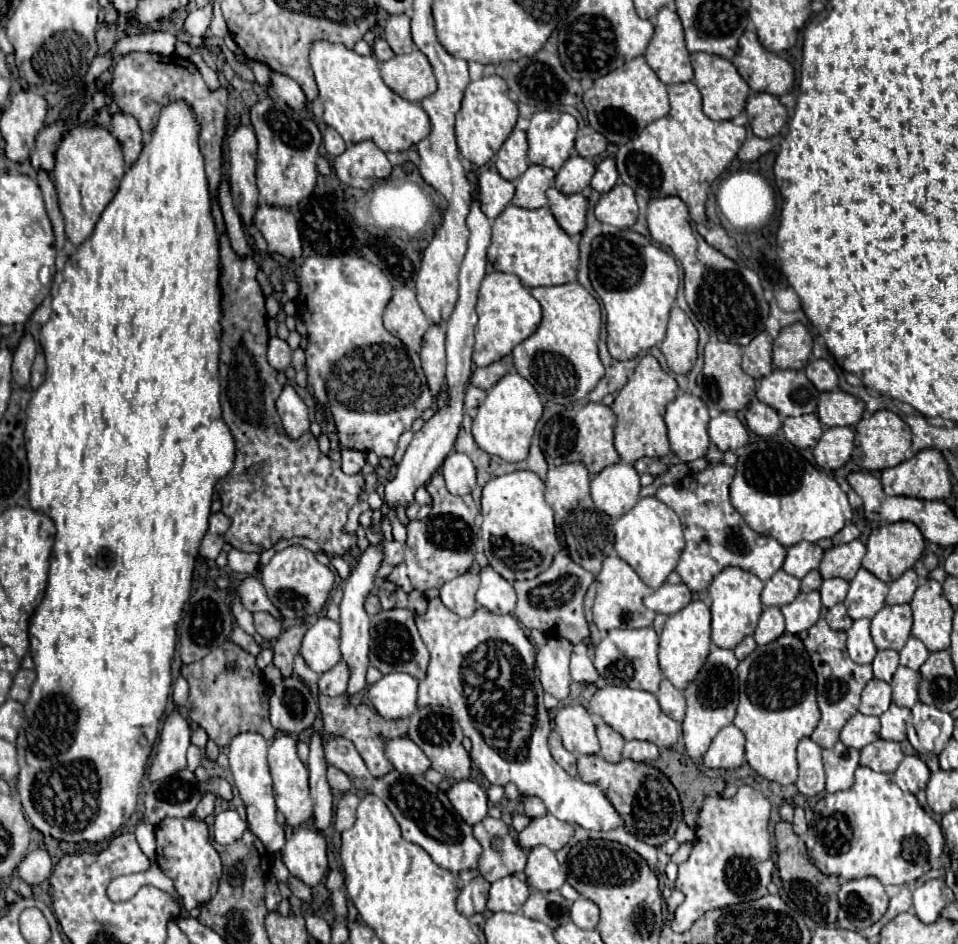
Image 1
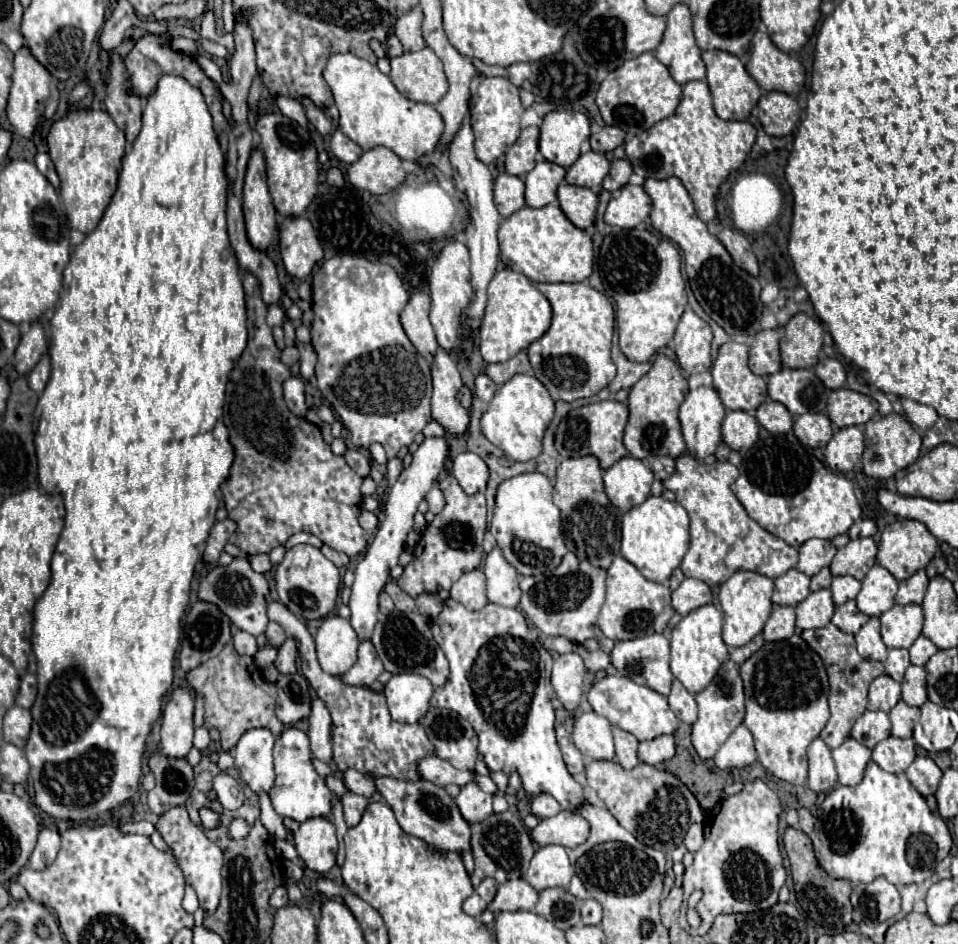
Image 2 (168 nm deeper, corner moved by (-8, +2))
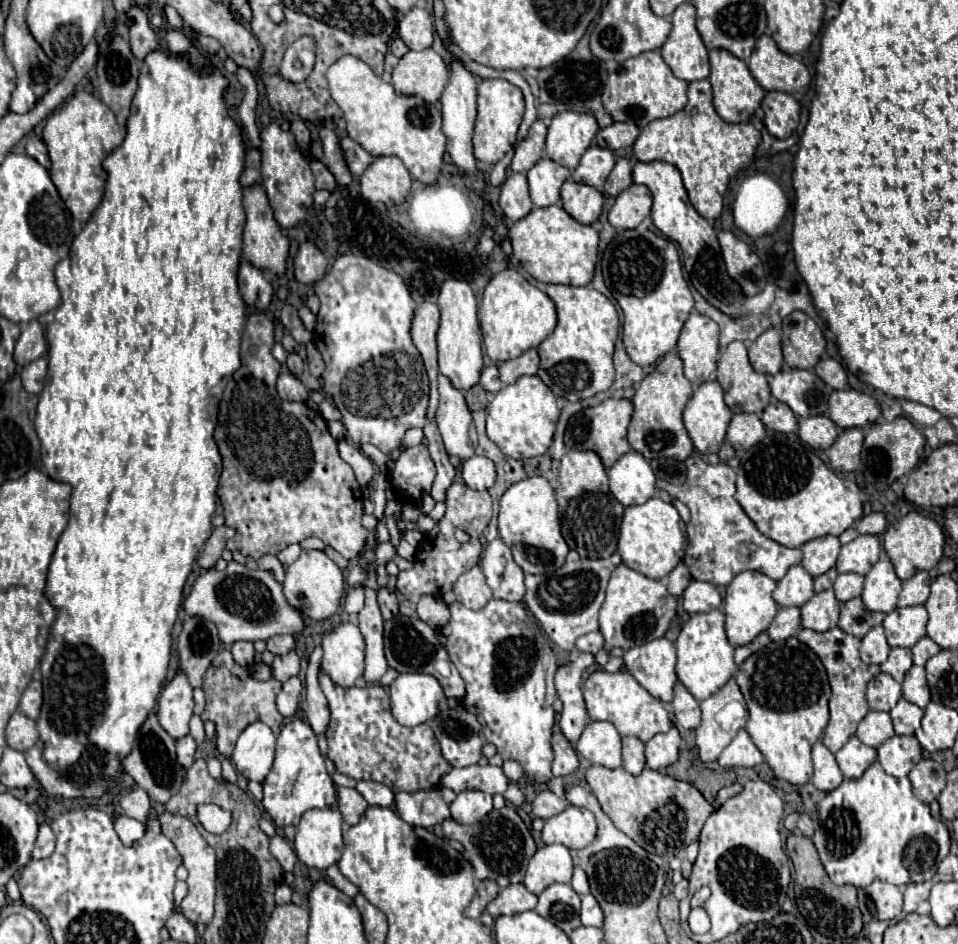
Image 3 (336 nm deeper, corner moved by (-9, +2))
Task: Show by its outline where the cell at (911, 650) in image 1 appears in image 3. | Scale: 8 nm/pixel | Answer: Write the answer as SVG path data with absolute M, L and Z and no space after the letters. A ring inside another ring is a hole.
M923 637L915 643L915 647L911 651L913 651L913 663L915 665L925 665L929 657L933 657L941 651L941 647L935 641L931 641L929 637Z

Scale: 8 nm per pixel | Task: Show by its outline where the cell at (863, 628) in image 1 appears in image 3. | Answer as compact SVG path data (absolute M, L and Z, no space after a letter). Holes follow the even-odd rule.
M877 625L873 627L863 639L861 639L861 659L863 663L875 663L875 665L881 665L887 661L889 657L889 643L885 639L885 633L883 633L883 627Z

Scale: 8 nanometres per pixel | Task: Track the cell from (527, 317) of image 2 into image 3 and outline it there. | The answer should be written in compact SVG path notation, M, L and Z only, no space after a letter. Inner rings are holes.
M505 269L497 273L485 287L479 309L479 323L487 357L493 363L503 363L519 357L527 349L537 347L547 335L553 333L557 323L555 303L543 291L533 287L519 271Z

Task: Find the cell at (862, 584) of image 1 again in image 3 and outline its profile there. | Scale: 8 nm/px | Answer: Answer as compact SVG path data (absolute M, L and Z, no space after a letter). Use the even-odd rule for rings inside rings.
M881 559L865 575L865 587L861 599L869 611L889 613L897 607L897 597L901 591L901 581L893 571L889 559Z

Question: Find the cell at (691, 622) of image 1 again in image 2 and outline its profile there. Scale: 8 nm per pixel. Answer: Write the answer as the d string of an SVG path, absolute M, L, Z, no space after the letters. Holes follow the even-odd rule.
M704 605L688 615L672 629L672 675L692 693L700 693L716 677L720 665L728 659L728 647L722 641L722 623L724 613L716 605Z

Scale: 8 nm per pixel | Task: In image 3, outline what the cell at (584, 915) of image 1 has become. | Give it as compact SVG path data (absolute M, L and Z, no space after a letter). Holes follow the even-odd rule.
M593 895L581 897L581 923L591 925L591 927L603 925L603 911L601 911L601 907Z

